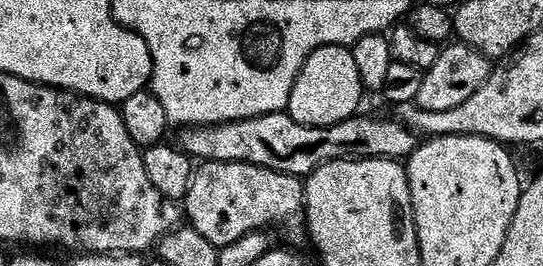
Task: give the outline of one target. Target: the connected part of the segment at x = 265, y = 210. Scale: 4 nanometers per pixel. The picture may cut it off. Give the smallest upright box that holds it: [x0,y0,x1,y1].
[183,163,307,250]

